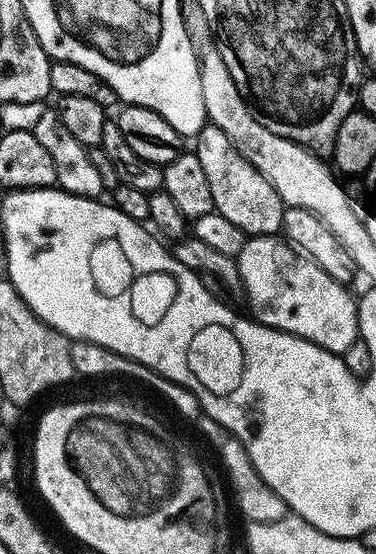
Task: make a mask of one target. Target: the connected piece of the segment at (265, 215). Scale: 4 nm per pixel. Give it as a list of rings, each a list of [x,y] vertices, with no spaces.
[[[211,122],[205,123],[202,129],[194,138],[194,151],[198,162],[202,162],[202,170],[206,173],[206,179],[210,186],[210,194],[214,198],[214,210],[222,214],[222,218],[227,218],[242,230],[245,237],[254,236],[274,236],[280,232],[282,226],[282,214],[284,213],[285,204],[282,198],[278,198],[278,190],[238,154],[238,150],[214,126]]]

